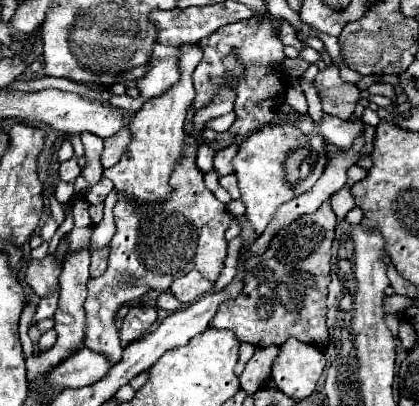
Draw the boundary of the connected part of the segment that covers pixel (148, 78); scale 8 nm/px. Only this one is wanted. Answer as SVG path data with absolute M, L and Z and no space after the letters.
M155 43L153 55L151 55L151 69L137 81L139 87L139 97L113 97L111 105L121 107L125 111L139 111L145 101L163 95L163 91L169 91L181 77L179 71L179 57L181 57L181 47L175 45L161 45Z

